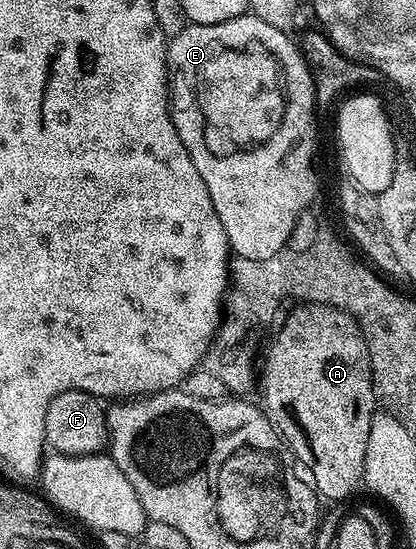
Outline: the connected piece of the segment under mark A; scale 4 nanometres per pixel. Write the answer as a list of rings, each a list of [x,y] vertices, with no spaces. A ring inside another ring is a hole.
[[[301,304],[295,305],[286,315],[283,326],[273,335],[274,343],[266,354],[266,367],[260,370],[260,390],[262,386],[262,399],[260,405],[266,412],[267,418],[275,430],[282,435],[282,441],[286,443],[291,454],[303,467],[310,469],[309,477],[318,494],[326,490],[321,496],[326,500],[346,498],[362,482],[362,469],[364,468],[364,456],[368,444],[368,432],[376,411],[370,407],[370,386],[366,382],[366,350],[362,350],[362,338],[358,338],[358,330],[354,330],[354,322],[350,318],[342,318],[342,314],[334,314],[334,310],[306,310]]]

